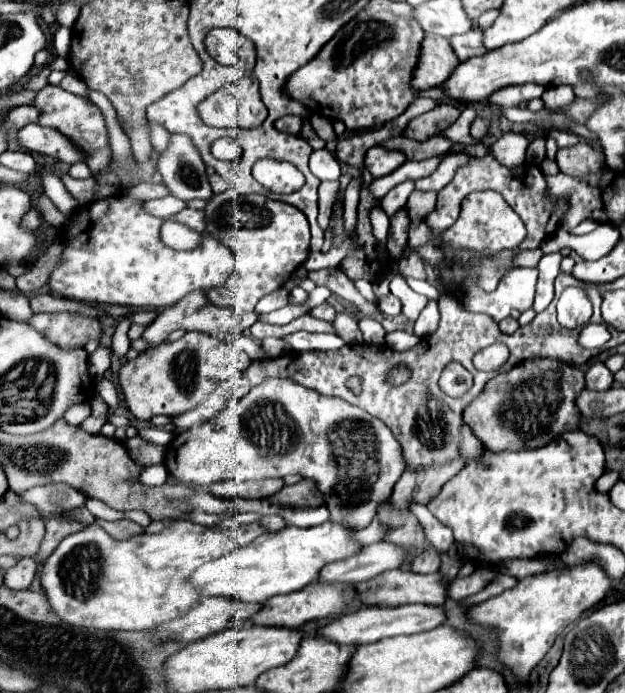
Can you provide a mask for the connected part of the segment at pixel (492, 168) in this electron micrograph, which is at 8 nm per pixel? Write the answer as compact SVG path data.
M492 155L486 157L472 157L466 165L456 169L454 179L438 191L438 203L436 207L424 217L426 225L430 227L432 235L444 233L448 227L454 225L458 211L460 211L460 201L470 193L470 191L480 191L480 189L494 189L498 191L504 201L520 215L520 219L526 225L526 239L522 241L522 247L534 249L540 247L560 225L560 219L568 211L568 199L552 199L548 195L548 185L544 179L544 173L534 165L534 163L524 163L520 167L506 167L498 163Z

